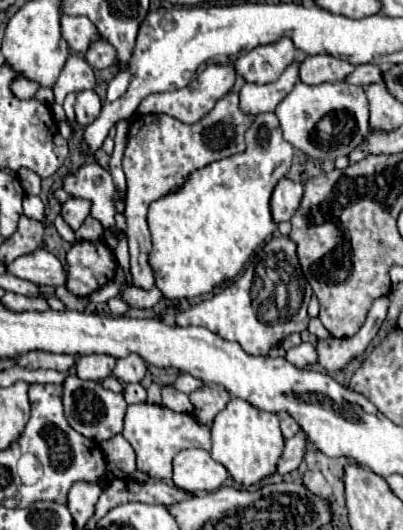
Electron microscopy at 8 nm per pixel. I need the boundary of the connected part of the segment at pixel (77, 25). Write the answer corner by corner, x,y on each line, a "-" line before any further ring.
60,16
60,34
76,54
84,54
90,42
100,40
96,26
84,16

